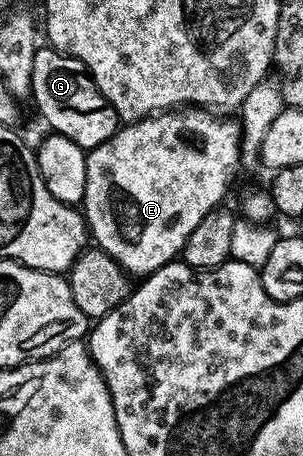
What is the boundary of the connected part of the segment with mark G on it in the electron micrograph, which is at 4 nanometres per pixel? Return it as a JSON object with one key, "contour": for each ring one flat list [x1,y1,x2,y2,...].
{"contour":[[51,47,37,48,30,97,36,100,36,109,44,116,51,132,61,133,85,151,98,147,117,133,118,118,114,107,92,82,92,76,76,57,67,57]]}

